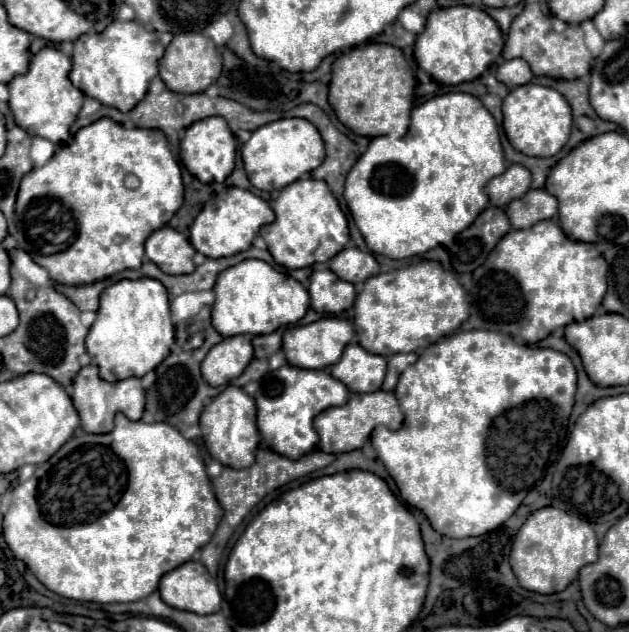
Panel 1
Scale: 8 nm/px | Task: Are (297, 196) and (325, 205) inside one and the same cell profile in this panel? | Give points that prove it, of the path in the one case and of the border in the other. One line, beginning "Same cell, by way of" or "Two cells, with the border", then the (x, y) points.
Same cell, by way of (302, 206), (323, 202)

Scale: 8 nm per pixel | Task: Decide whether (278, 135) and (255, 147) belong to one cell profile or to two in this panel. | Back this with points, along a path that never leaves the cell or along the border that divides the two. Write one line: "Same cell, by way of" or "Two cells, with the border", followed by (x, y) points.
Same cell, by way of (269, 142), (259, 136)

